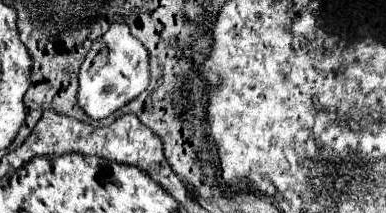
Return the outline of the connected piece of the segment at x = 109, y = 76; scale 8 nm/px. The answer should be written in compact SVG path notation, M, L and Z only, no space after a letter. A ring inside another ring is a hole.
M113 23L109 31L99 37L81 69L79 69L79 89L77 89L77 105L91 119L105 119L115 113L119 107L133 101L139 93L143 93L149 85L149 53L139 39L129 33L125 23Z

